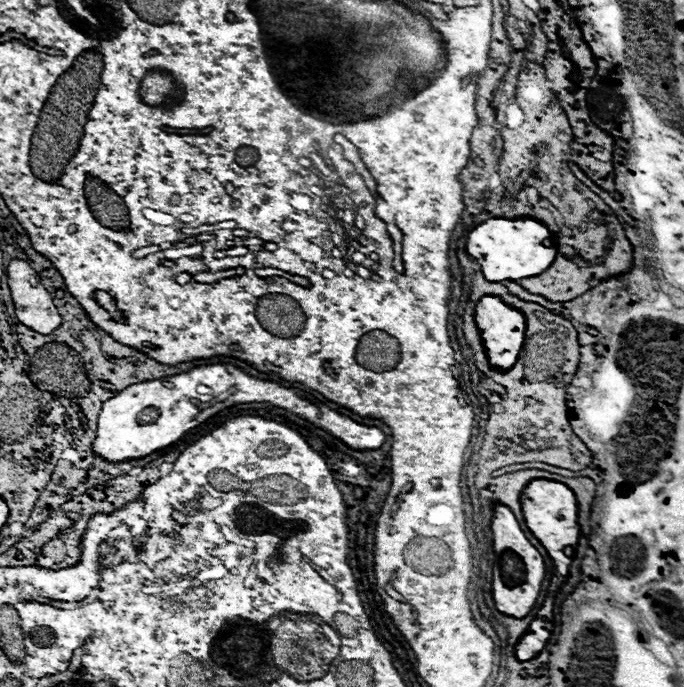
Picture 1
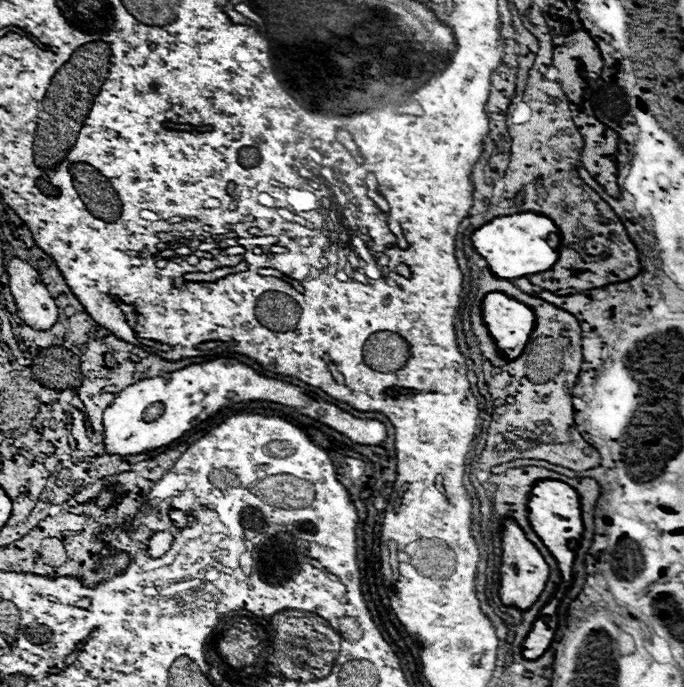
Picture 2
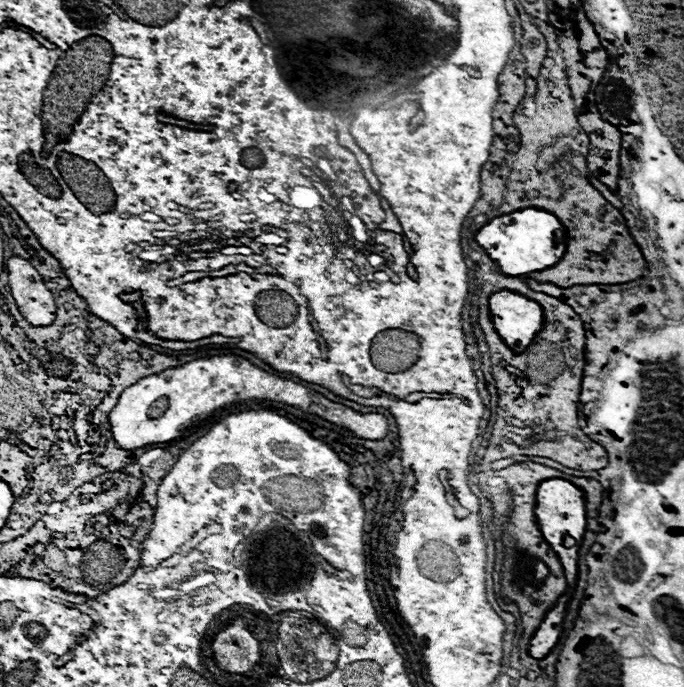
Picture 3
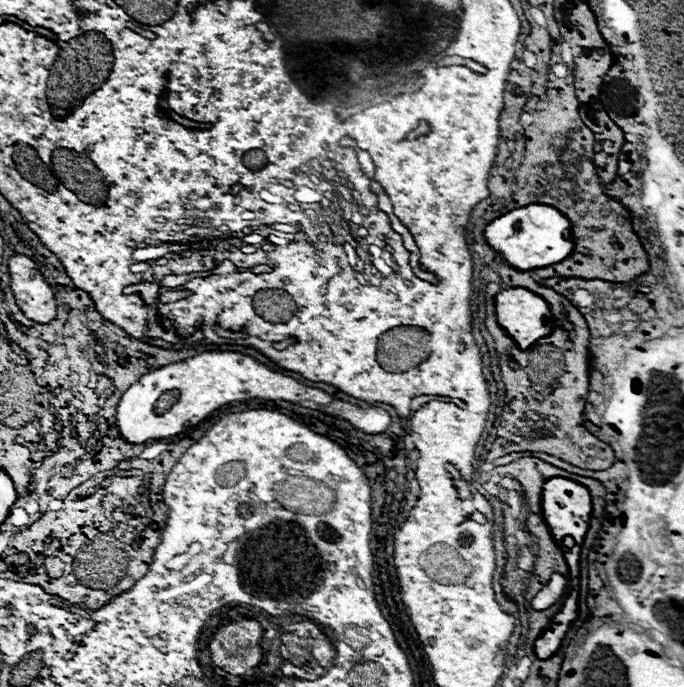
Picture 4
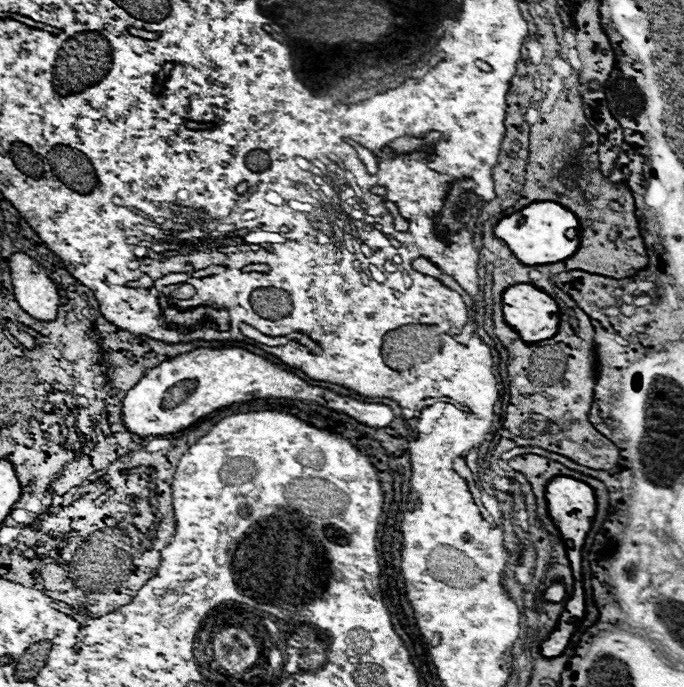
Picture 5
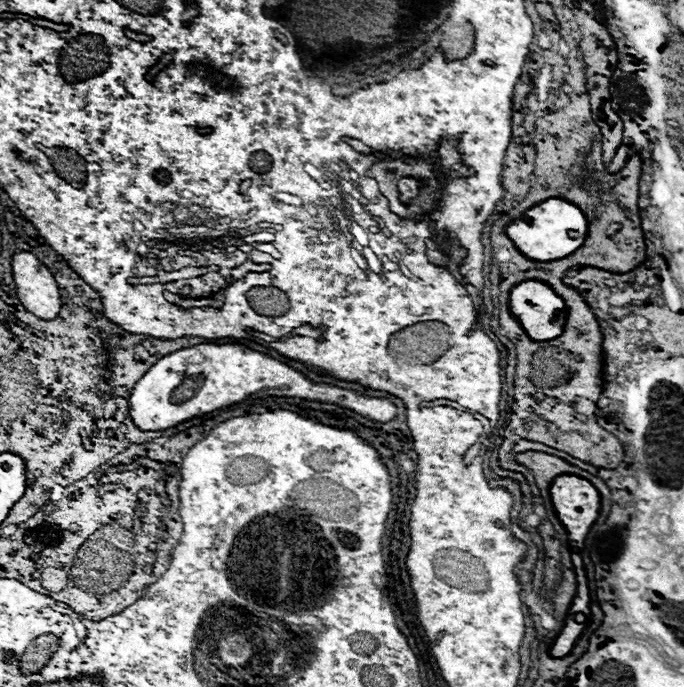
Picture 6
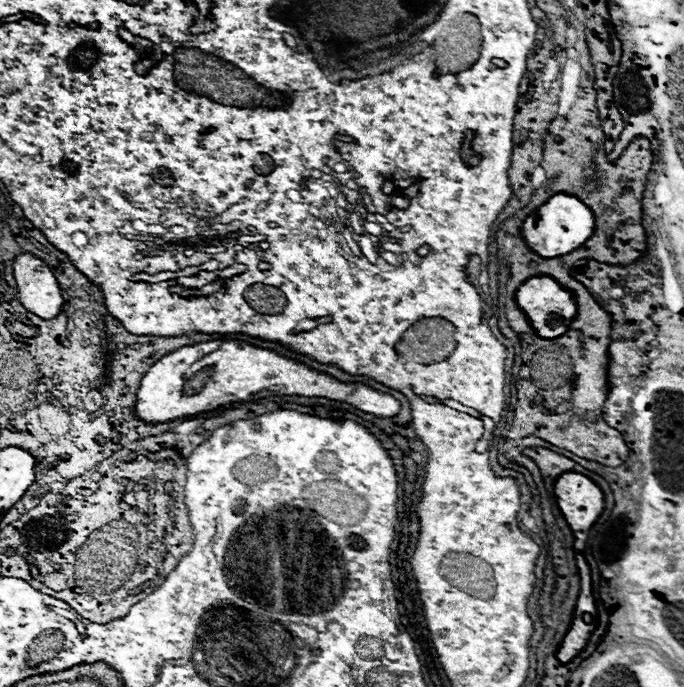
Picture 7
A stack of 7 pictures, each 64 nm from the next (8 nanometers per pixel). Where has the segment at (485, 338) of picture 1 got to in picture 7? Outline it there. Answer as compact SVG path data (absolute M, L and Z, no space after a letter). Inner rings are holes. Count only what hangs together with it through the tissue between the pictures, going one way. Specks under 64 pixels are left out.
M536 276L532 280L526 280L518 290L516 290L516 304L518 308L526 314L530 320L530 326L540 338L558 338L568 330L568 324L572 322L576 314L576 304L572 300L572 292L562 290L556 280L548 276Z

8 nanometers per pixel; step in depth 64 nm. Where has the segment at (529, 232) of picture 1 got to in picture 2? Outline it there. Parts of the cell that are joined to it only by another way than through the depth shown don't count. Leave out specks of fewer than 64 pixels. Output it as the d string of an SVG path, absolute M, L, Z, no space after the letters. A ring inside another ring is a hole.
M522 212L522 214L500 216L500 218L490 220L488 224L480 226L472 234L470 240L472 240L474 250L486 260L492 276L512 280L512 278L522 278L522 276L544 272L556 264L558 250L554 250L548 244L550 234L554 232L558 232L558 228L554 226L550 218L542 214L534 214L534 212Z

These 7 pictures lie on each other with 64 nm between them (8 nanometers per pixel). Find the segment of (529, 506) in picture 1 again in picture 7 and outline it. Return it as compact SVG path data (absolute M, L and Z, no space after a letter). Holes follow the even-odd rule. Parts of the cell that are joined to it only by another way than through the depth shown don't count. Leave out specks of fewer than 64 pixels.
M566 472L554 482L554 496L574 534L574 548L578 552L584 550L588 532L604 510L602 490L590 478L578 472Z

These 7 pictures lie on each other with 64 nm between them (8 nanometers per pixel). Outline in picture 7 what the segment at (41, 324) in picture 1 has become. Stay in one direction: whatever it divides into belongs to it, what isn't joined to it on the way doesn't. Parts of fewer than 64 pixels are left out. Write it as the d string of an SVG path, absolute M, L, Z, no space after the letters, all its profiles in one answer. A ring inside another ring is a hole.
M18 254L14 258L14 278L18 284L18 300L22 306L44 318L52 320L62 310L60 286L54 278L54 272L34 254Z

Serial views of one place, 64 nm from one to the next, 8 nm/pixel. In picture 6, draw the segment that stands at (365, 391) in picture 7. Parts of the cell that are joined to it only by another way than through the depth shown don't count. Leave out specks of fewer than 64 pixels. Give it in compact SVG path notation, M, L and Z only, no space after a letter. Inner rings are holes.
M198 344L198 346L164 356L130 390L128 416L134 422L134 426L140 428L142 432L152 432L152 430L156 432L156 430L174 428L182 422L188 422L196 416L230 406L234 402L242 402L248 396L258 396L258 398L292 396L292 398L302 398L302 400L336 404L364 418L370 418L374 422L390 422L396 416L396 406L390 400L360 396L352 390L342 390L342 388L328 386L328 384L314 384L302 372L282 364L280 360L264 356L240 344ZM186 378L196 380L196 384L200 386L198 392L182 404L172 404L170 402L172 390L180 386L180 382Z

